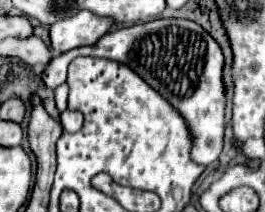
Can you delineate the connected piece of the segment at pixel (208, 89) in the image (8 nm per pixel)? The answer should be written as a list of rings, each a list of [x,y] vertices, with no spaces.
[[[155,19],[149,23],[109,31],[95,45],[77,47],[63,55],[57,55],[43,71],[43,83],[49,89],[63,85],[67,79],[69,63],[79,55],[105,57],[129,65],[155,91],[163,93],[167,101],[175,105],[187,119],[193,133],[193,161],[211,165],[219,159],[225,139],[225,57],[219,43],[201,25],[187,19]]]

